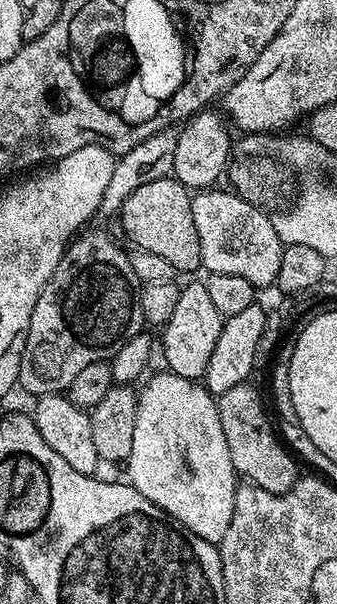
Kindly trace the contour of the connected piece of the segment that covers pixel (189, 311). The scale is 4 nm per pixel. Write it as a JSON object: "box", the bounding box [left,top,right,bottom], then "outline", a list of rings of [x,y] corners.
{"box":[161,281,223,379],"outline":[[[202,281],[191,282],[188,286],[184,285],[177,296],[177,305],[173,316],[169,316],[166,326],[162,327],[161,330],[161,334],[163,334],[161,350],[163,346],[163,358],[167,361],[166,369],[182,378],[202,379],[207,373],[209,356],[213,356],[213,347],[217,344],[217,336],[221,336],[222,327],[223,317],[221,312],[217,312],[217,308],[213,305],[213,300],[209,296],[206,285]]]}

